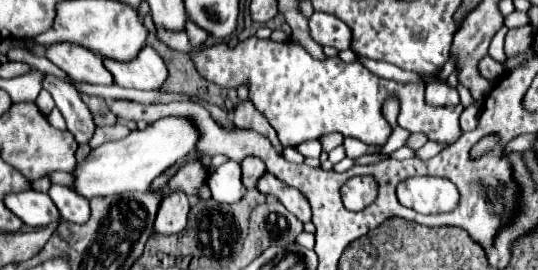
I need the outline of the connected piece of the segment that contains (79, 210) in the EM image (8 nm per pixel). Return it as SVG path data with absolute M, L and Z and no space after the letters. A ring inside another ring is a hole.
M51 186L49 196L57 206L61 220L75 224L83 224L89 220L89 202L85 198L79 198L79 194L75 194L71 188Z

